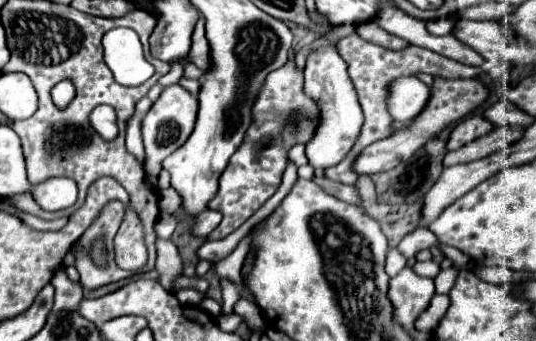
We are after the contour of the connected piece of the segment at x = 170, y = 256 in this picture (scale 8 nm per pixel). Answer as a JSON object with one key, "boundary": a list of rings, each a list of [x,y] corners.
{"boundary":[[[156,237],[156,263],[160,273],[160,285],[166,287],[166,291],[172,291],[172,281],[182,275],[182,261],[178,255],[176,245],[170,239]]]}

